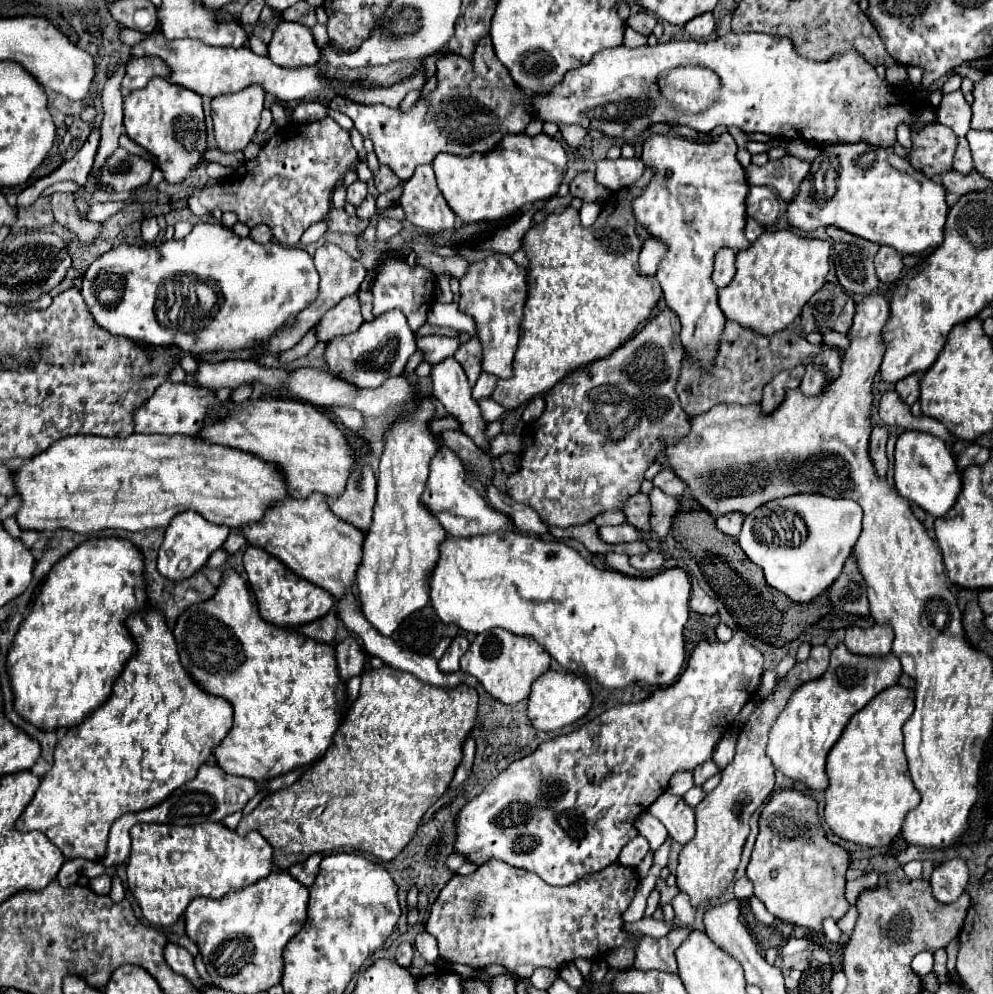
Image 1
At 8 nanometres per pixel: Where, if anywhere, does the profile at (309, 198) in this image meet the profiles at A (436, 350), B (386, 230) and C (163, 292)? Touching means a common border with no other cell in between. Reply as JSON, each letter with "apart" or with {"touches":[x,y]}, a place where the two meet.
{"A":"apart","B":"apart","C":{"touches":[282,244]}}

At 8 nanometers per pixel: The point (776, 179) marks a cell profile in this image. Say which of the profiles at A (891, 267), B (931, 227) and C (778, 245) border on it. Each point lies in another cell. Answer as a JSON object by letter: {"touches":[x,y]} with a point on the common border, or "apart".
{"A":"apart","B":{"touches":[799,187]},"C":"apart"}

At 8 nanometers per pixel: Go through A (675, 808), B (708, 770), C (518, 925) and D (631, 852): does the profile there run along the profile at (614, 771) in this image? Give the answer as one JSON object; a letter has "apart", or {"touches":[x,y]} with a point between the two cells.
{"A":{"touches":[656,800]},"B":{"touches":[701,764]},"C":{"touches":[540,876]},"D":{"touches":[624,846]}}

